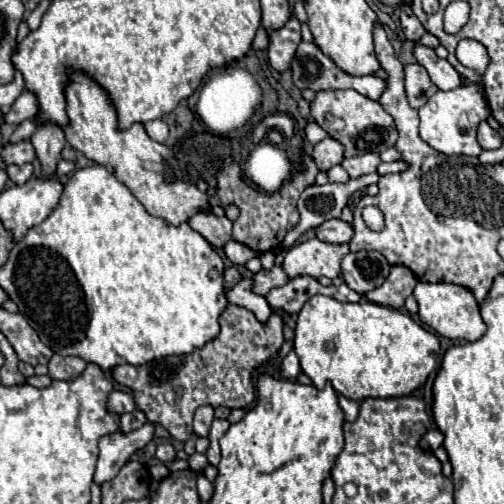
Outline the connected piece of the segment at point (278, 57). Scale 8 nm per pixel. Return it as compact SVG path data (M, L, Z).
M292 14L284 28L270 32L270 48L268 48L270 66L272 66L274 70L278 70L278 72L290 70L292 58L294 58L294 54L296 54L300 42L302 42L300 22L298 22L296 16Z

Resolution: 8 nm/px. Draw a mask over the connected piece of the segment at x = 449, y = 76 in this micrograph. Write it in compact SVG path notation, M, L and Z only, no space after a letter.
M416 44L416 46L414 46L414 56L416 56L416 60L428 70L432 82L434 82L440 90L454 90L454 88L458 88L458 86L462 84L462 78L460 78L460 74L456 72L456 68L454 68L448 60L438 58L432 48L426 48L426 46Z

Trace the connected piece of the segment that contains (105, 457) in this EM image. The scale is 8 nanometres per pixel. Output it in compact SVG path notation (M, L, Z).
M146 422L134 432L108 434L100 440L100 458L94 474L94 482L100 486L116 478L120 468L132 458L138 448L144 448L154 438L154 424Z

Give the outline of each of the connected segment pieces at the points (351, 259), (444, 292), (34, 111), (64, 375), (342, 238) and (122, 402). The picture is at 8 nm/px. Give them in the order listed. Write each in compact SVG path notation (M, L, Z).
M352 252L342 258L342 276L344 276L344 282L362 296L368 294L370 290L382 286L382 282L388 278L388 274L392 270L392 266L388 264L386 258L382 258L382 264L378 258L378 266L370 266L370 270L362 270L360 266L356 266L356 260L358 260L358 256Z
M418 282L414 288L414 296L420 306L420 320L432 330L436 330L440 336L446 336L450 340L474 342L486 332L486 324L480 316L480 306L476 304L476 298L468 288L456 284Z
M24 90L12 104L12 114L5 115L5 122L9 124L21 123L24 120L38 122L38 112L40 108L38 108L36 94L30 90Z
M54 354L50 358L50 362L48 362L48 370L50 370L50 378L52 380L72 380L84 368L86 368L86 362L82 358L74 358L74 356Z
M340 218L326 220L316 230L316 238L324 240L324 242L332 242L332 244L348 244L352 236L354 236L354 226Z
M112 392L107 400L108 410L116 412L116 414L124 414L124 412L134 412L136 410L136 400L132 392Z

